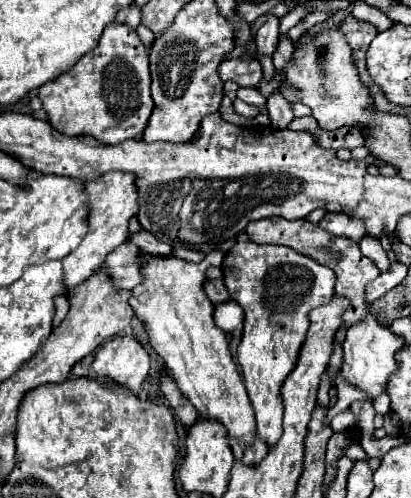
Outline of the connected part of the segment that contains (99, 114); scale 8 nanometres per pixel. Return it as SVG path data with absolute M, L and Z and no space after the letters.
M111 23L97 47L85 53L69 71L41 85L37 97L47 111L47 123L63 135L91 135L105 145L139 139L153 111L149 57L135 29Z

